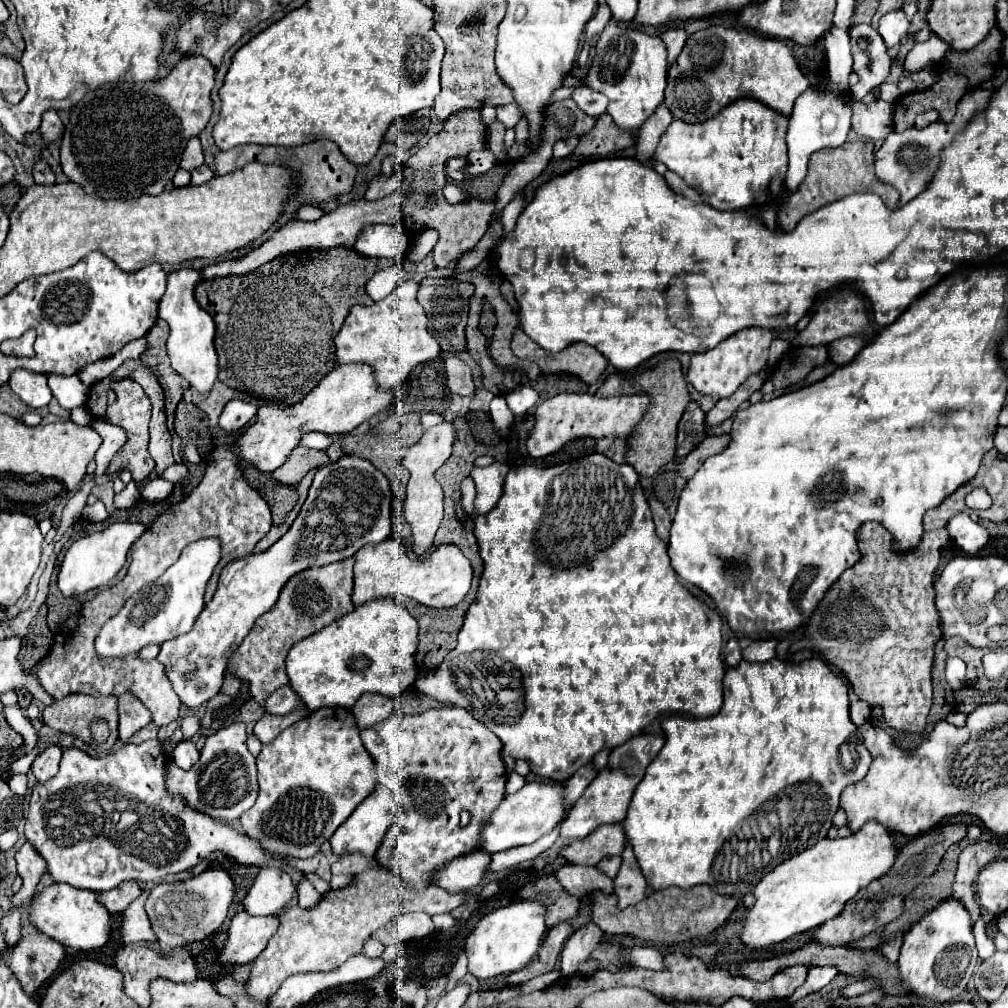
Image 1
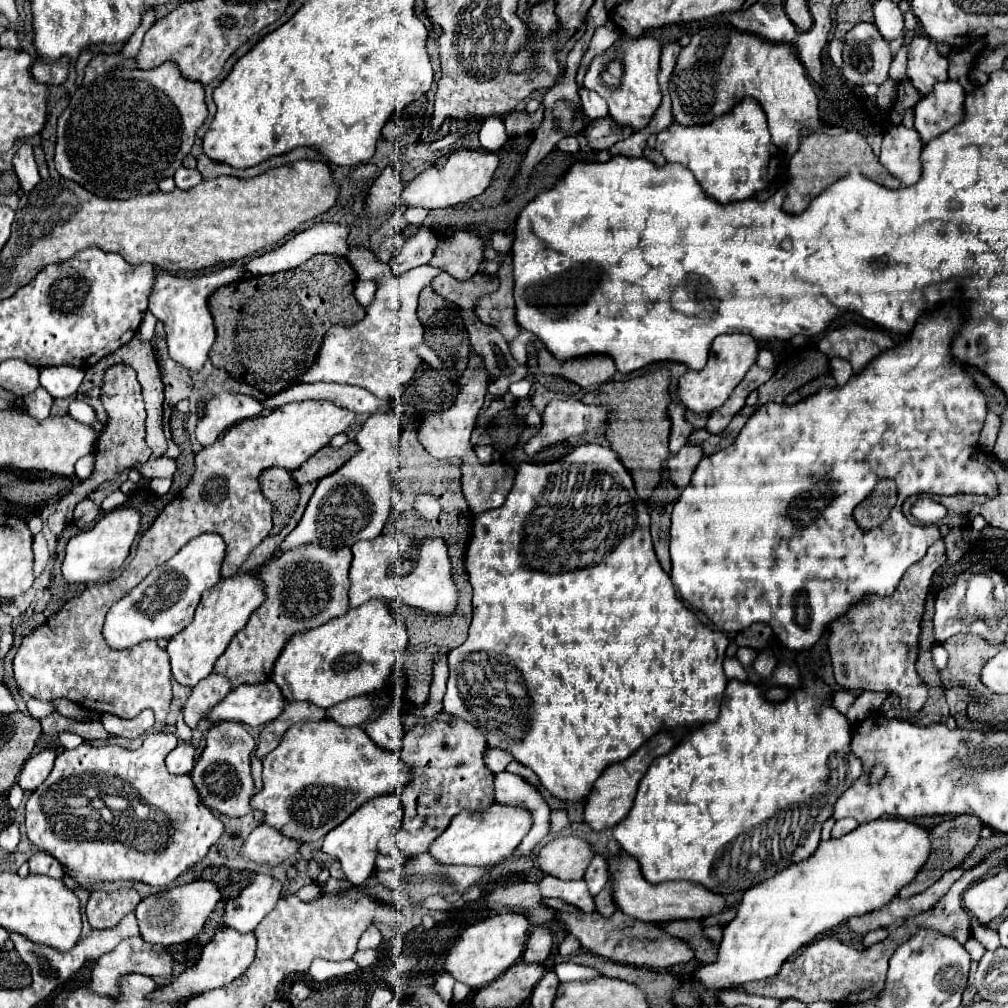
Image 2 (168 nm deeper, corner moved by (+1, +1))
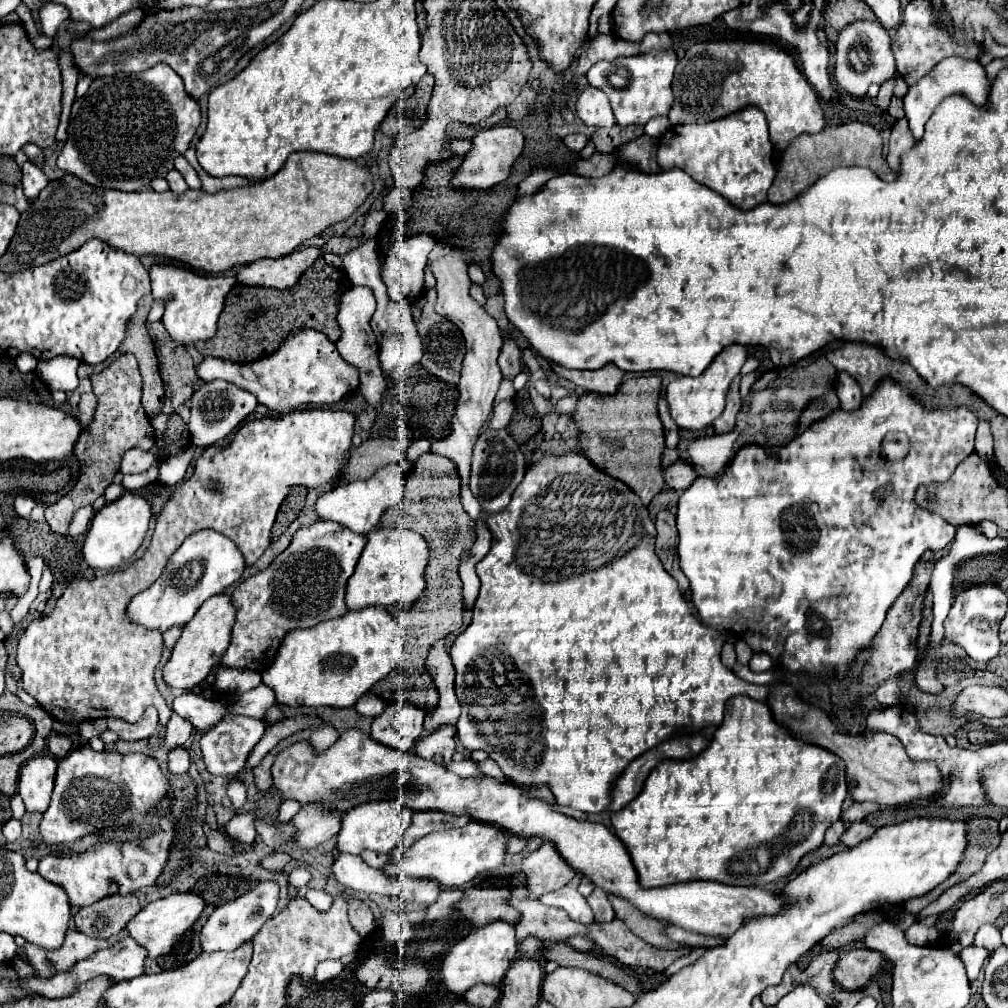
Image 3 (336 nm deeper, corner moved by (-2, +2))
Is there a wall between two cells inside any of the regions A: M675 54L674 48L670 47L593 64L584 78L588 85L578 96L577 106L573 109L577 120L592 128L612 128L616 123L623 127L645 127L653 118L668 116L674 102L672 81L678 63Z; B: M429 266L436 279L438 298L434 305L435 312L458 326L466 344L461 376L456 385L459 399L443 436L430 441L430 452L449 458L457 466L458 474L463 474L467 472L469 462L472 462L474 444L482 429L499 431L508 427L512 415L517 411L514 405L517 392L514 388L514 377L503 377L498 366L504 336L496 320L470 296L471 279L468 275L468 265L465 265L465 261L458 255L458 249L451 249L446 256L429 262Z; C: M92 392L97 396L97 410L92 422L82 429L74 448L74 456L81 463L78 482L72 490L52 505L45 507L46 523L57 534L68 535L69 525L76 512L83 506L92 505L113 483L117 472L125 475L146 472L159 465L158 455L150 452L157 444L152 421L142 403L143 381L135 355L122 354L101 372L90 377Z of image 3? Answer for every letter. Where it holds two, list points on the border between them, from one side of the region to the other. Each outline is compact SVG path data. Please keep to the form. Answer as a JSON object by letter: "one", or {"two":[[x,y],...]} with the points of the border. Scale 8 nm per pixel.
{"A":{"two":[[588,85],[598,87],[604,93],[616,122]]},"B":{"two":[[503,377],[496,391],[487,427]]},"C":{"two":[[148,451],[140,447],[131,447],[120,459],[120,471]]}}

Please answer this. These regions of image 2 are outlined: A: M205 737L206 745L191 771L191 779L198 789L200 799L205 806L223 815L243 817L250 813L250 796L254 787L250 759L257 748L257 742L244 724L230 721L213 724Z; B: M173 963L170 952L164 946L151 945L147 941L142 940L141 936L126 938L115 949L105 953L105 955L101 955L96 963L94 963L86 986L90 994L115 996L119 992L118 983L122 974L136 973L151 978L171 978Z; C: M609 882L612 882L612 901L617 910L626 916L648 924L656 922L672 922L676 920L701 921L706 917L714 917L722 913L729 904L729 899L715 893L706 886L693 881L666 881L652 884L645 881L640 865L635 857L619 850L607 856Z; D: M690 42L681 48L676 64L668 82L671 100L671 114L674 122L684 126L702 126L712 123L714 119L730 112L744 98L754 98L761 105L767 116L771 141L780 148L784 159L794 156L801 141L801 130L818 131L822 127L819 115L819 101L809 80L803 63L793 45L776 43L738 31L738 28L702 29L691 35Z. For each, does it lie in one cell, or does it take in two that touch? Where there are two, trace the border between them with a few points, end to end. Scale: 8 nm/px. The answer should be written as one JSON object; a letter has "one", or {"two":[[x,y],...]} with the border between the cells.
{"A":"one","B":"one","C":"one","D":"one"}

